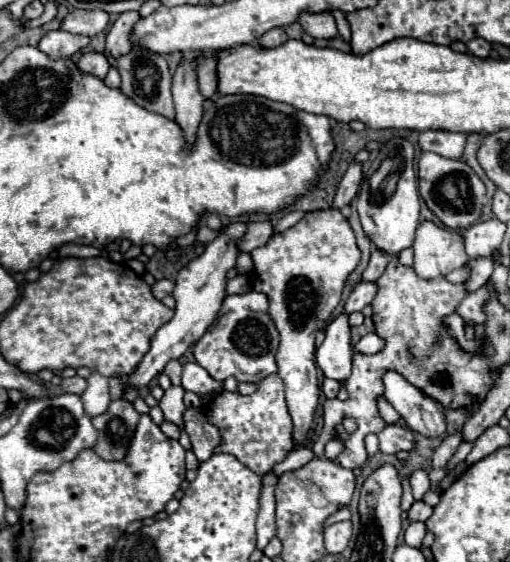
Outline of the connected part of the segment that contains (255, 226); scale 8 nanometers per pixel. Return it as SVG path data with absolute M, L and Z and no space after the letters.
M258 221L258 223L250 223L248 225L248 233L242 237L242 241L238 243L240 251L250 253L256 247L266 245L266 241L274 235L274 223L272 221Z

